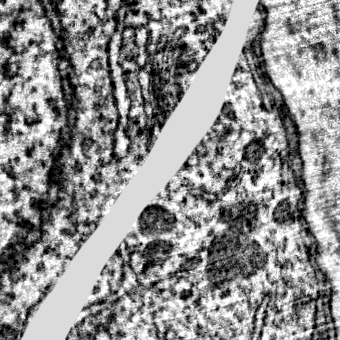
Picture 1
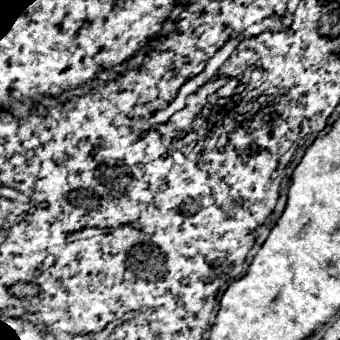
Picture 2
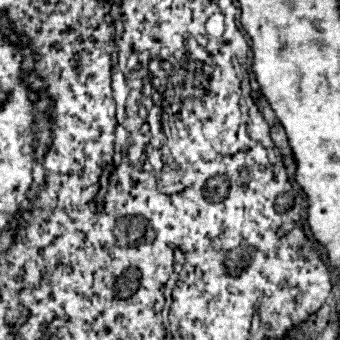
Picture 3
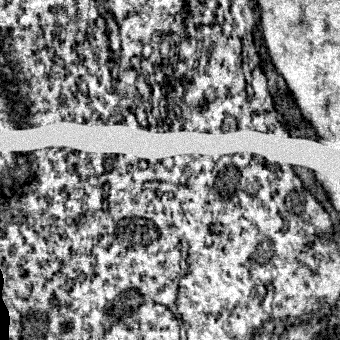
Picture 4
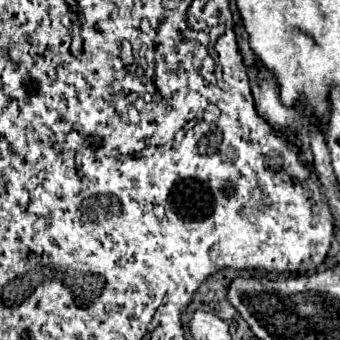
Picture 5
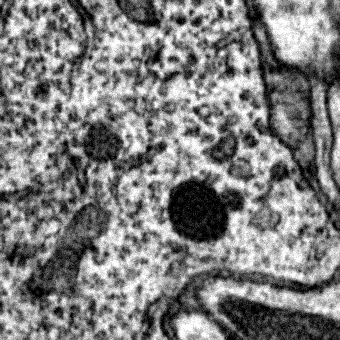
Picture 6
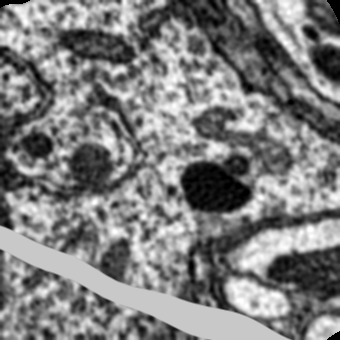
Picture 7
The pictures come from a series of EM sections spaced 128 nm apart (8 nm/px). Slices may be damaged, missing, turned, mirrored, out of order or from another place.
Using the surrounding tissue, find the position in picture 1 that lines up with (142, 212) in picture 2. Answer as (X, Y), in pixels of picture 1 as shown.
(197, 228)

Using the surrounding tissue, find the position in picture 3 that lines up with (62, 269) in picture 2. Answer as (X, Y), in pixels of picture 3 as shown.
(178, 332)

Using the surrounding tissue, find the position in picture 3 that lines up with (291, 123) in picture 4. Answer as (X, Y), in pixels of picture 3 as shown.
(281, 143)

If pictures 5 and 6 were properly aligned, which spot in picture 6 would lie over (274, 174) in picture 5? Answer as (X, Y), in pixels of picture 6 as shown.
(280, 191)

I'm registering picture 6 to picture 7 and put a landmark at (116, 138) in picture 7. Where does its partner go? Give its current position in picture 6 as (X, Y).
(137, 121)

